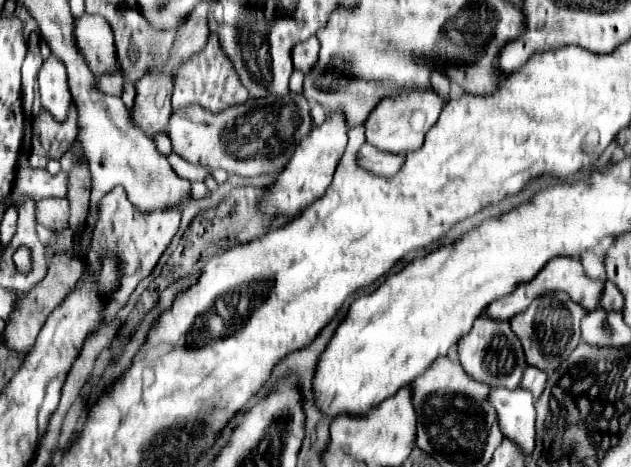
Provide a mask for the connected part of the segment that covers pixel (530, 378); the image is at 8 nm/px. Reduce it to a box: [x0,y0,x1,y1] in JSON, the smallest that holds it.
[522,367,546,397]

